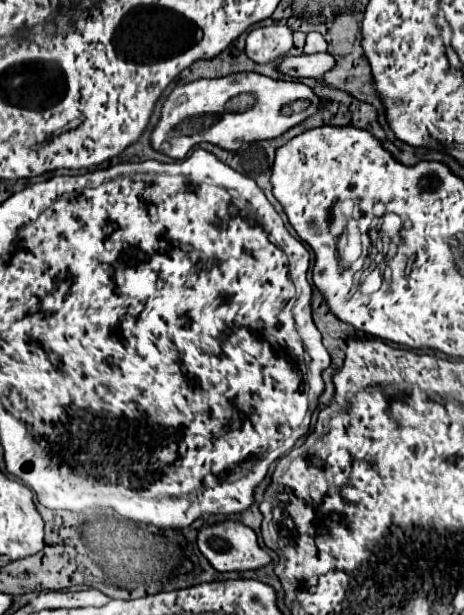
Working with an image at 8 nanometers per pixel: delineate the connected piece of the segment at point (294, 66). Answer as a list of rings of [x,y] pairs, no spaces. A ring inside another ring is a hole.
[[[318,53],[318,55],[300,55],[300,57],[284,57],[278,65],[282,73],[288,73],[296,79],[300,77],[322,77],[326,71],[334,67],[334,57],[330,53]]]

